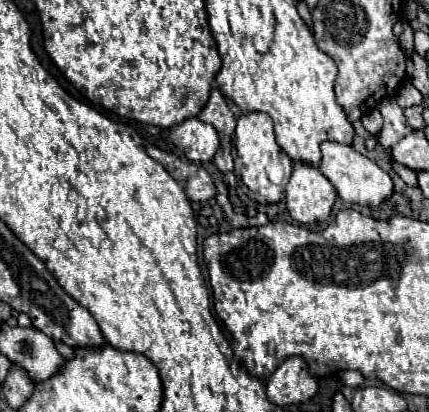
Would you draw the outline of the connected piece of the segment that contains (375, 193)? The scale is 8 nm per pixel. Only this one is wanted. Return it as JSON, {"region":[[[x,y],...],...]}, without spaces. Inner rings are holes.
{"region":[[[324,141],[320,145],[320,151],[322,151],[322,159],[320,159],[318,169],[336,187],[342,201],[378,207],[384,199],[388,199],[392,195],[394,185],[392,185],[390,175],[384,173],[374,161],[360,155],[352,145],[342,145],[342,143],[336,143],[336,141]]]}

